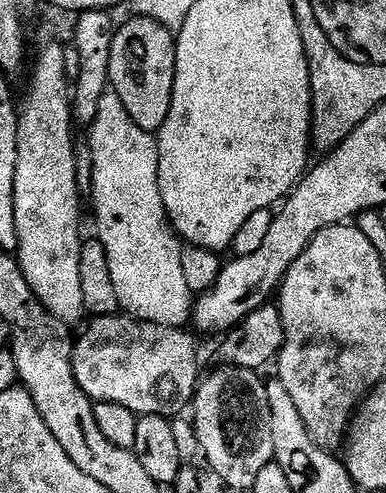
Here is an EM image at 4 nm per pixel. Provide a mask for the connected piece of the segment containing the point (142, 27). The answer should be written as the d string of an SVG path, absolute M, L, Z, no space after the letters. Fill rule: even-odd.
M133 17L130 23L116 28L109 66L111 90L123 101L123 109L127 109L139 129L156 133L161 130L163 121L167 121L175 85L176 52L174 32L154 19Z

